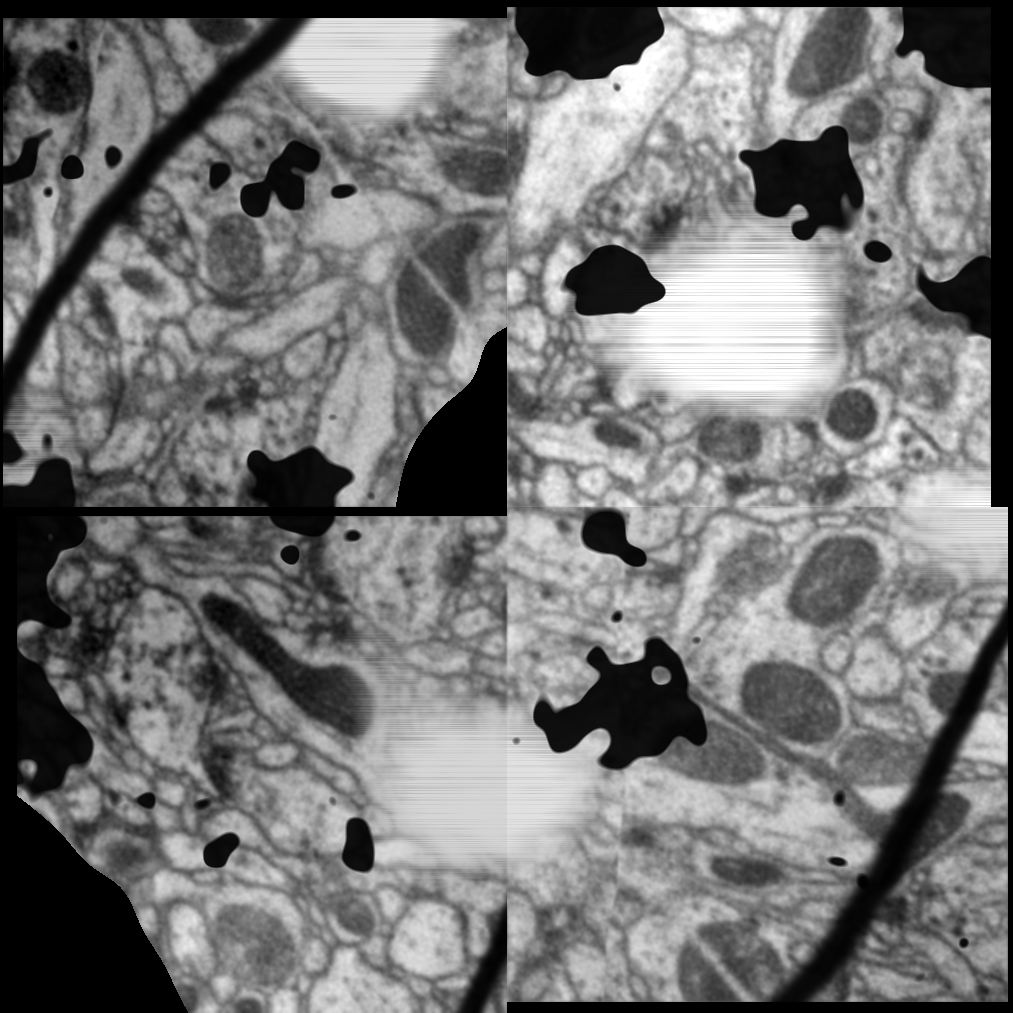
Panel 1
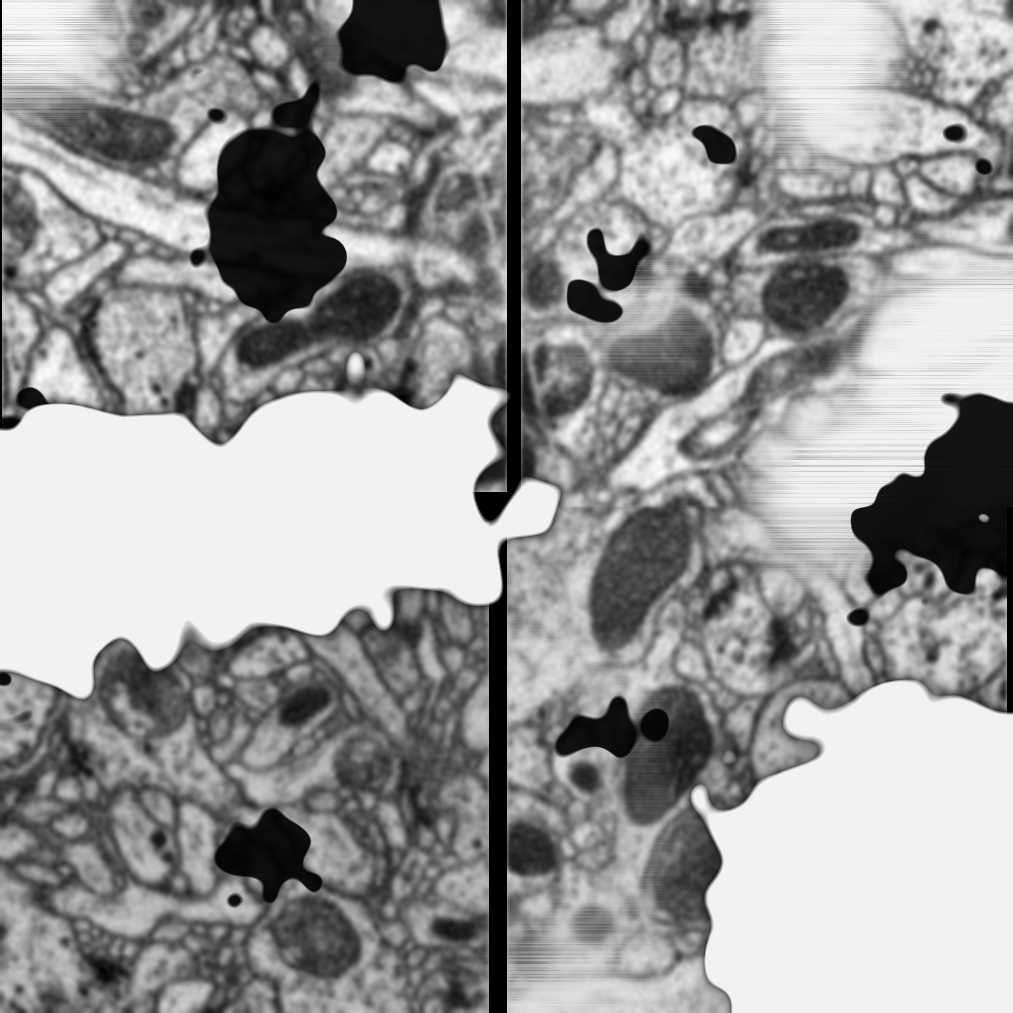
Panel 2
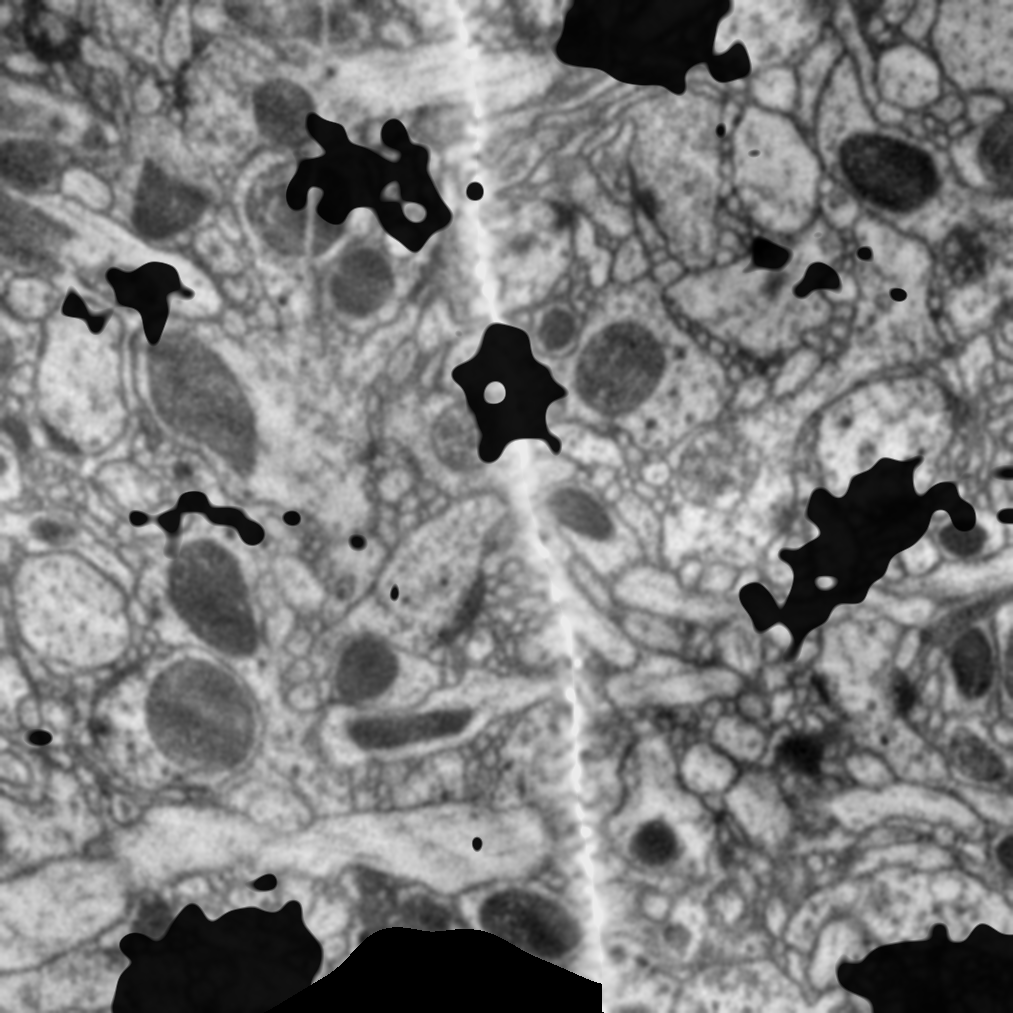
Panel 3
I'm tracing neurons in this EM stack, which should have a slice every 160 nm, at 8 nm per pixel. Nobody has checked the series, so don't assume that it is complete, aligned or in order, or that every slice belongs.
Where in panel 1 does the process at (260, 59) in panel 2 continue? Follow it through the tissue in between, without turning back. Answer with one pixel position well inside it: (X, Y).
(301, 359)

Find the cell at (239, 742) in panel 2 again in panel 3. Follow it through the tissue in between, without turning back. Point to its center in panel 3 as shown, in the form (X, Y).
(638, 514)

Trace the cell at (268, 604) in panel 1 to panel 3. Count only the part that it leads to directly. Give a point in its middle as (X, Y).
(798, 367)

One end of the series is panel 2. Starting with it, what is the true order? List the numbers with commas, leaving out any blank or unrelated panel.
2, 3, 1

